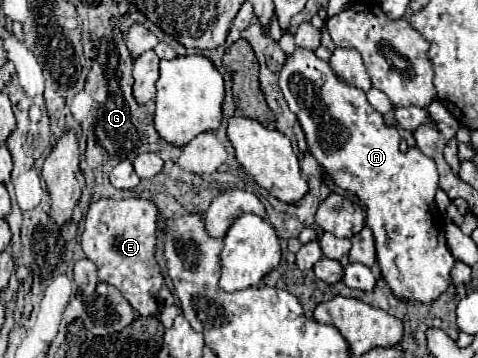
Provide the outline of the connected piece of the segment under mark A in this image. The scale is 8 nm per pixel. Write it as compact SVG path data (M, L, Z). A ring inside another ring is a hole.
M296 47L296 51L286 57L286 63L280 71L280 89L290 111L296 113L306 133L306 141L314 159L326 171L336 171L332 173L332 181L338 187L358 195L360 201L366 205L366 225L374 233L378 265L394 295L422 303L436 301L448 289L450 269L456 261L446 247L444 219L434 203L434 193L438 189L436 163L430 157L422 155L420 149L408 149L408 153L400 153L398 129L384 125L384 117L370 107L364 91L340 81L330 71L328 61L318 59L314 51Z

